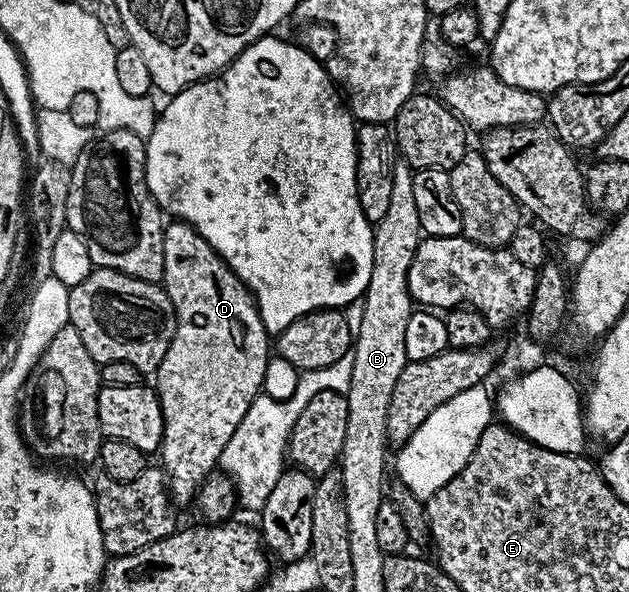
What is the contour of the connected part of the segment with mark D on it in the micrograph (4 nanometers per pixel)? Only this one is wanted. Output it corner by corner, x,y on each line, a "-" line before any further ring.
180,219
170,220
165,225
165,234
163,235
163,279
160,284
171,299
177,326
173,336
173,345
167,347
167,355
163,355
163,363
159,363
155,374
157,398
163,411
163,439
161,440
161,448
159,450
159,458
161,457
159,465
160,468
165,470
165,476
169,482
169,495
173,499
174,506
192,506
201,489
201,485
218,468
220,456
223,455
223,449
227,446
227,441
234,434
236,425
242,422
243,415
246,415
252,401
262,392
267,363
271,356
271,335
265,330
265,324
257,310
256,300
253,294
250,293
249,288
237,278
233,268
213,250
211,243
207,243
207,239
203,239
203,235
199,235
191,226
186,225

